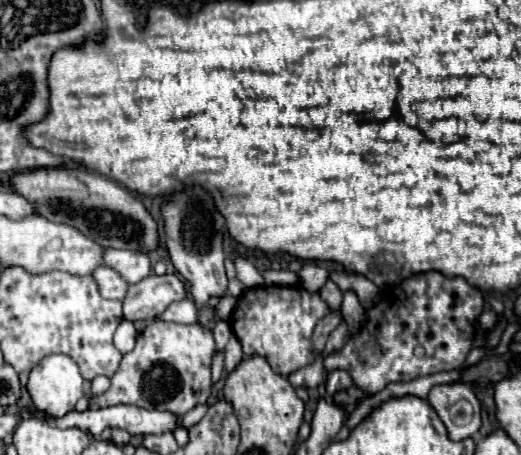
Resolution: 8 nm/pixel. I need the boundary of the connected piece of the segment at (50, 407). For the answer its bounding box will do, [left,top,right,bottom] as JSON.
[26,354,82,418]

